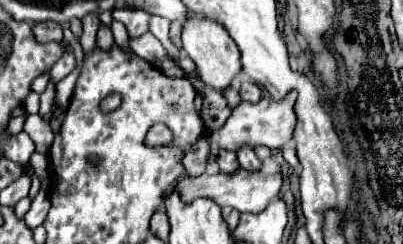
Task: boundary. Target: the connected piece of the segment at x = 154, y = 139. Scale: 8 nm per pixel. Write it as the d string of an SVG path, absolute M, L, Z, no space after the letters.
M154 124L146 134L148 146L172 146L172 142L174 142L174 134L164 124Z

